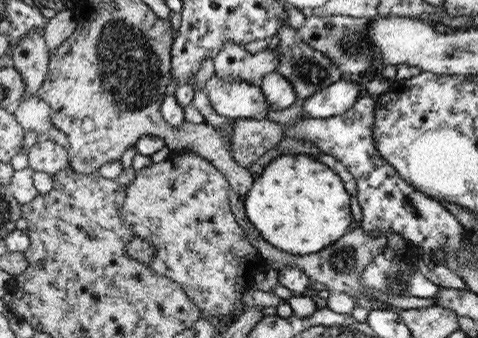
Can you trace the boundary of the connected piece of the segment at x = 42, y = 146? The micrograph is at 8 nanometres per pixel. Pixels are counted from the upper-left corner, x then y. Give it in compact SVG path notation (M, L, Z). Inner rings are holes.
M37 139L28 149L27 165L32 171L54 175L68 164L68 152L52 139Z

